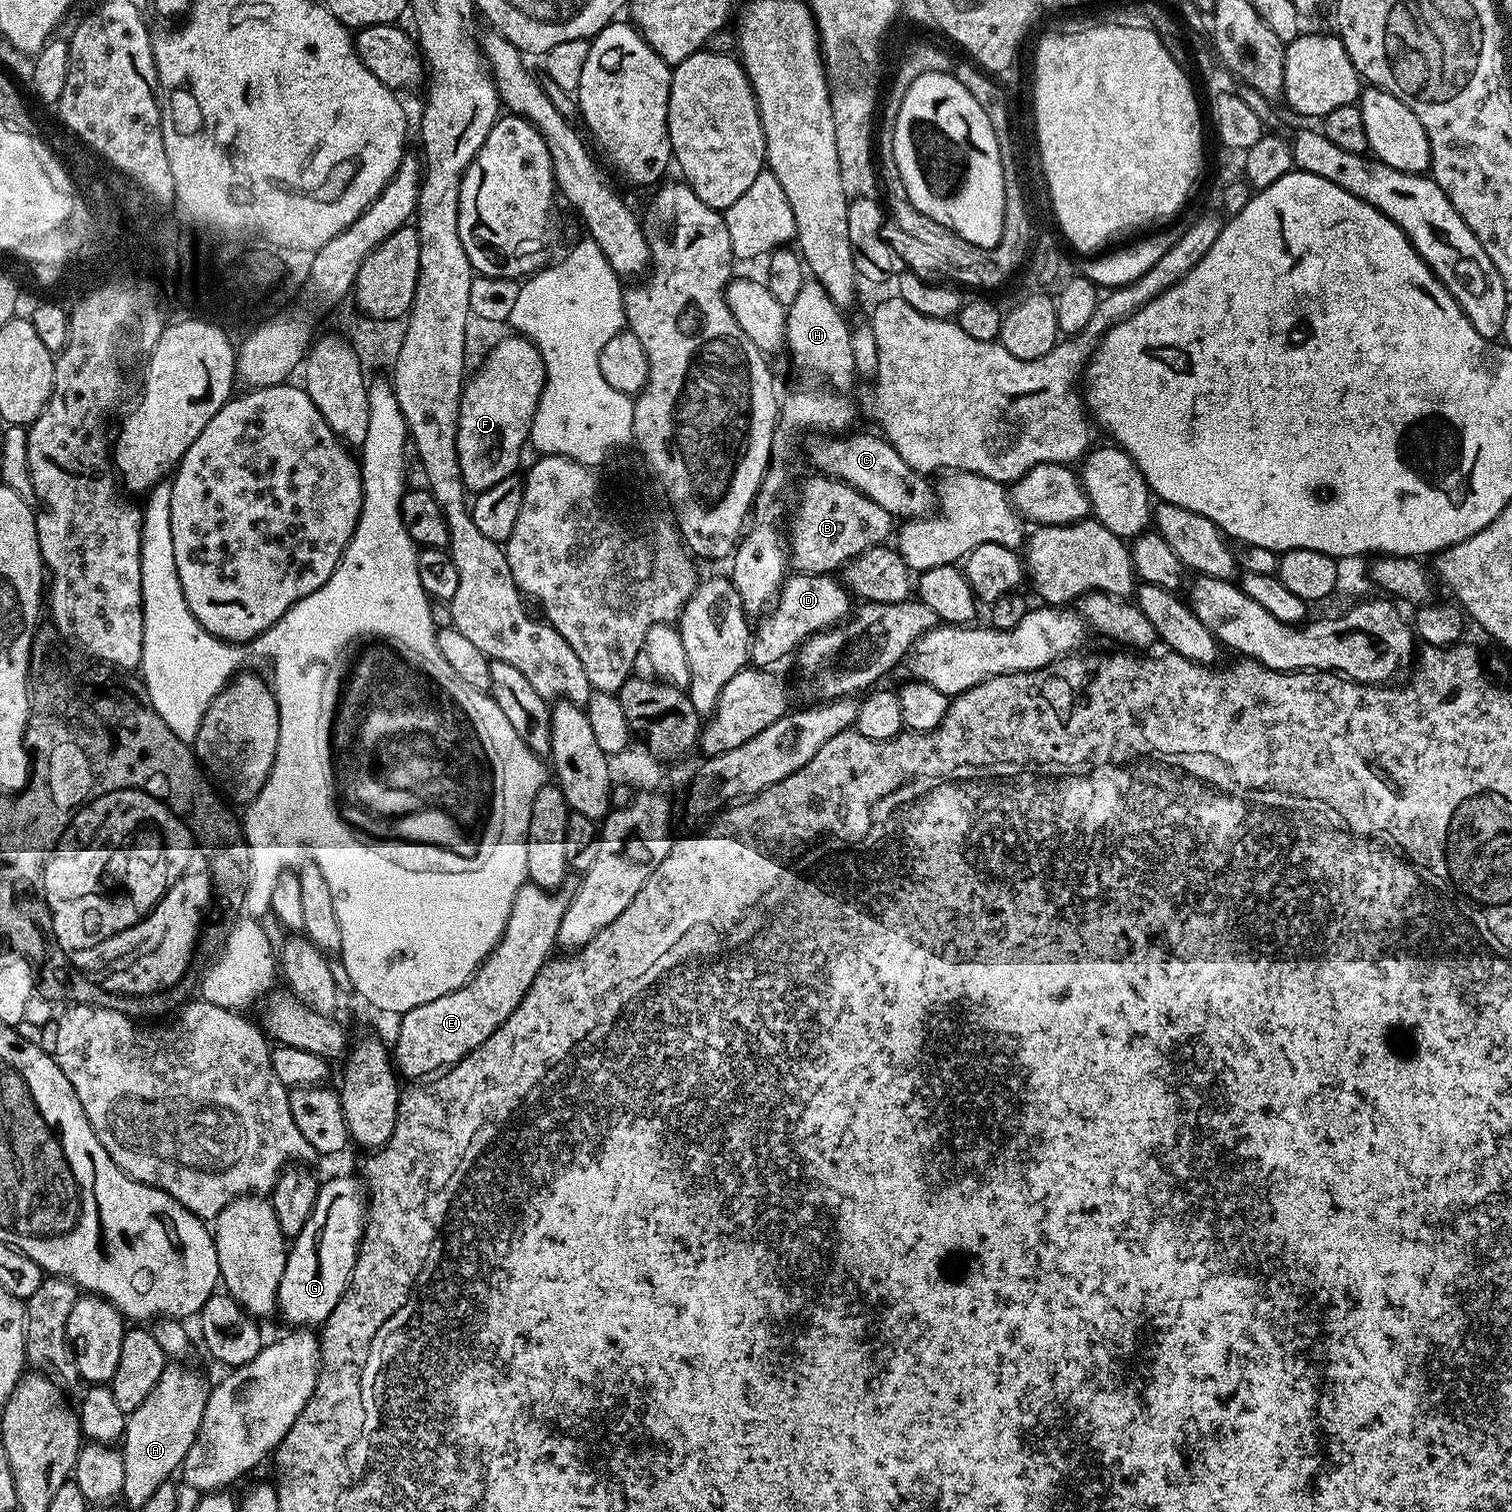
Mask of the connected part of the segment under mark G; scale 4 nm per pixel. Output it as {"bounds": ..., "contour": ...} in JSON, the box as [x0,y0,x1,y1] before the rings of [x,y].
{"bounds":[276,1176,366,1326],"contour":[[[336,1176],[325,1184],[323,1181],[317,1187],[316,1205],[310,1218],[306,1218],[306,1226],[291,1241],[282,1282],[278,1282],[276,1291],[279,1315],[284,1315],[288,1326],[323,1325],[349,1291],[366,1223],[366,1196],[361,1181],[357,1180],[352,1176]]]}

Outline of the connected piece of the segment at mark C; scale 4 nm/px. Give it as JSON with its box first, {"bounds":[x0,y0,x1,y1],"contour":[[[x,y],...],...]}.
{"bounds":[808,432,938,518],"contour":[[[868,432],[852,435],[816,434],[809,439],[812,441],[808,444],[808,460],[817,473],[857,488],[894,518],[923,518],[937,511],[938,492],[933,485],[932,488],[928,485],[929,477],[906,466],[902,454],[898,454],[883,435],[871,436]]]}

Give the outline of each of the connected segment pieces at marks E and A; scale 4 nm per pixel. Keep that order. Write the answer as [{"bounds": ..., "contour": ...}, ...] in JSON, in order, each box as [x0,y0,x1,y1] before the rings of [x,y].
[{"bounds":[394,882,568,1078],"contour":[[[525,882],[518,894],[514,894],[514,906],[510,908],[510,918],[502,938],[490,955],[480,963],[476,973],[458,990],[442,994],[442,998],[434,998],[434,1002],[422,1002],[422,1006],[414,1006],[414,1010],[399,1017],[400,1029],[396,1032],[394,1064],[401,1077],[428,1078],[451,1068],[475,1048],[482,1046],[482,1042],[486,1042],[486,1038],[490,1038],[490,1034],[494,1034],[494,1030],[498,1030],[498,1026],[502,1026],[502,1022],[506,1022],[506,1018],[514,1014],[514,1010],[530,990],[534,978],[553,955],[552,948],[557,947],[558,926],[562,926],[562,914],[568,909],[568,900],[560,897],[560,894],[559,891]]]},{"bounds":[120,1362,209,1510],"contour":[[[178,1362],[167,1363],[154,1390],[125,1419],[120,1453],[126,1477],[121,1497],[132,1510],[139,1510],[158,1486],[167,1483],[170,1474],[183,1465],[200,1429],[209,1393],[208,1384],[200,1377],[184,1372],[183,1368]]]}]

